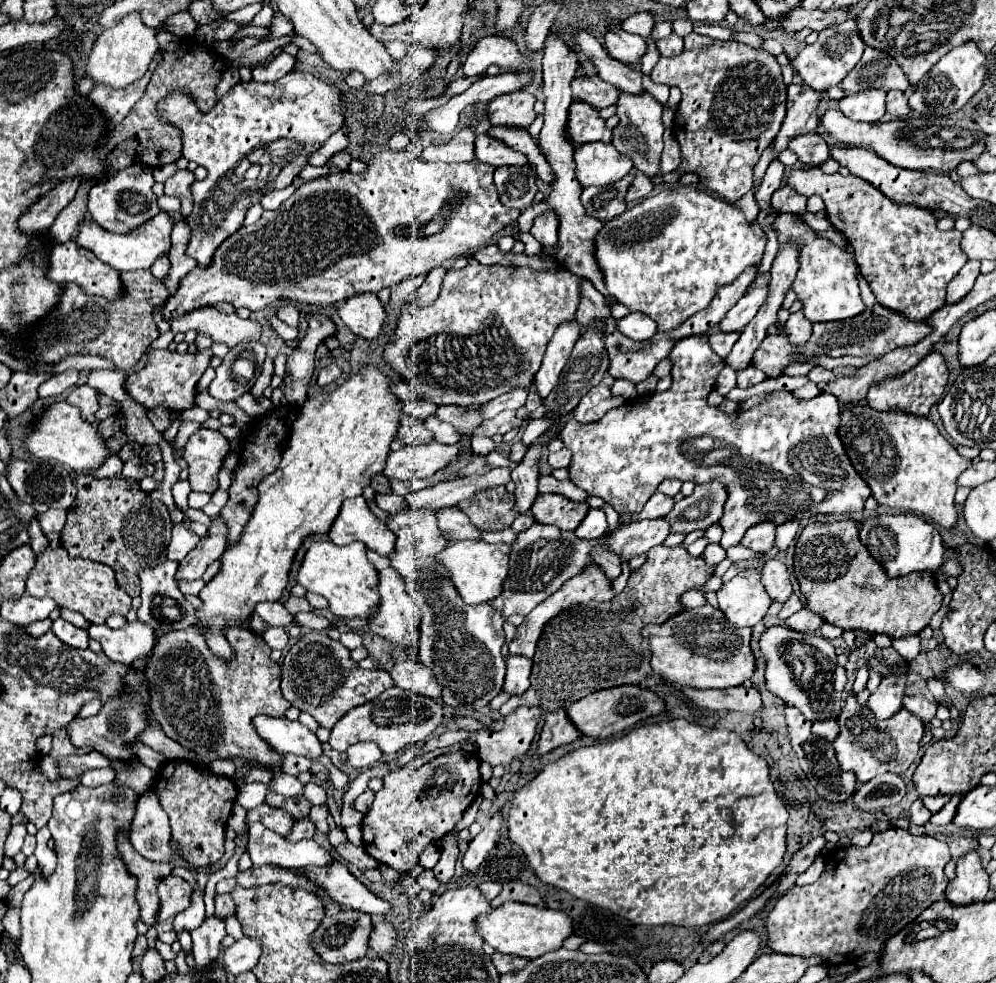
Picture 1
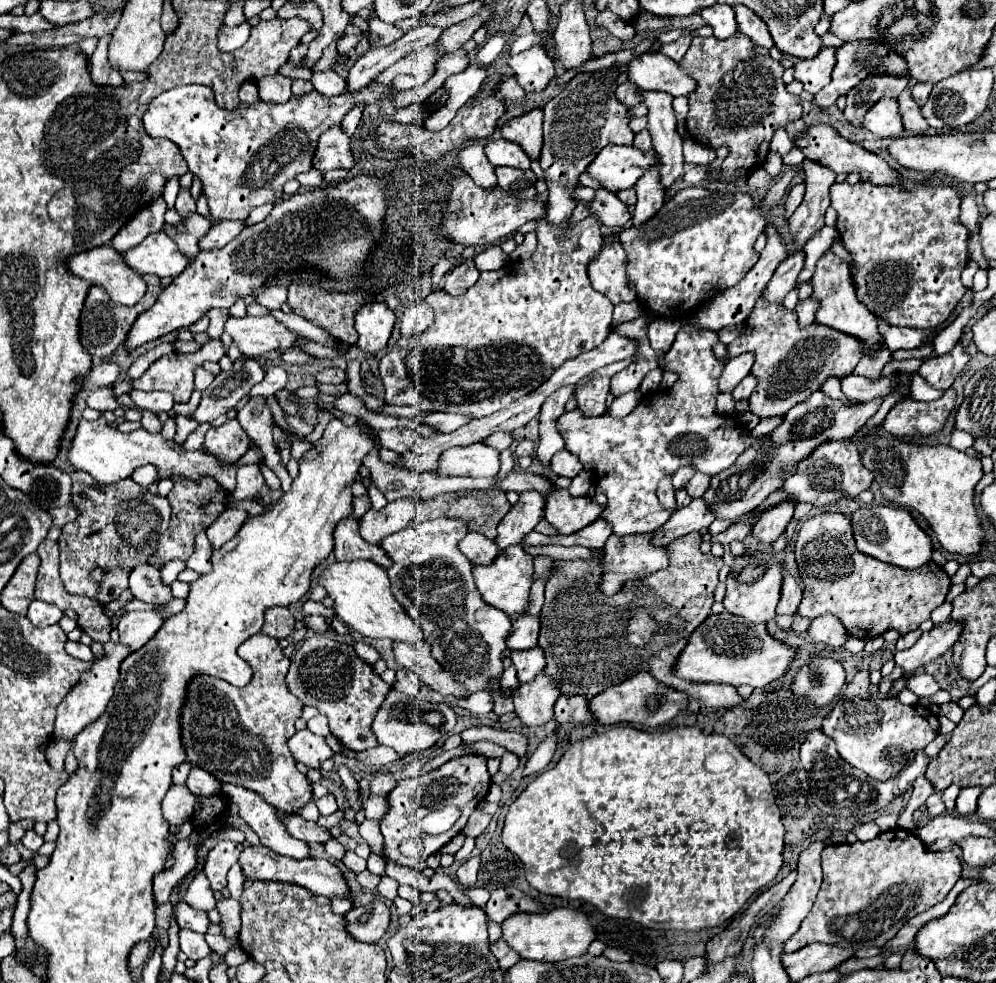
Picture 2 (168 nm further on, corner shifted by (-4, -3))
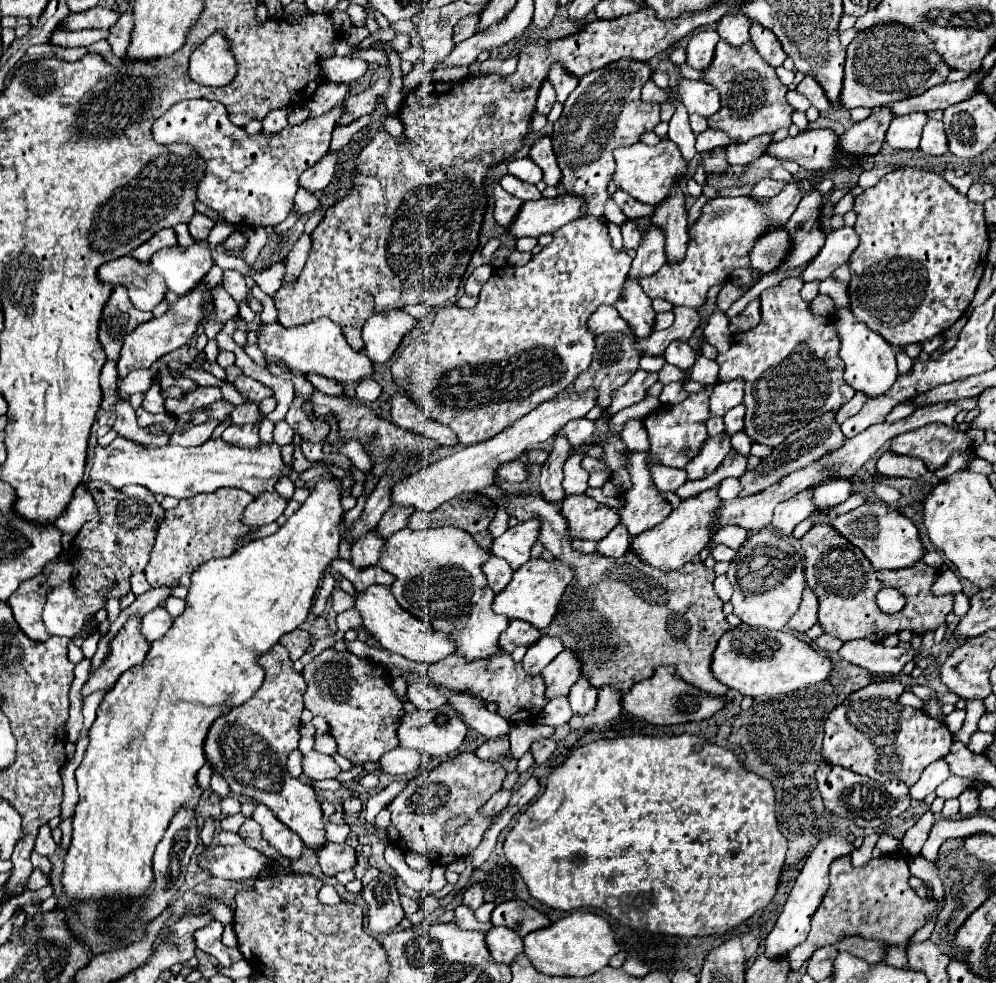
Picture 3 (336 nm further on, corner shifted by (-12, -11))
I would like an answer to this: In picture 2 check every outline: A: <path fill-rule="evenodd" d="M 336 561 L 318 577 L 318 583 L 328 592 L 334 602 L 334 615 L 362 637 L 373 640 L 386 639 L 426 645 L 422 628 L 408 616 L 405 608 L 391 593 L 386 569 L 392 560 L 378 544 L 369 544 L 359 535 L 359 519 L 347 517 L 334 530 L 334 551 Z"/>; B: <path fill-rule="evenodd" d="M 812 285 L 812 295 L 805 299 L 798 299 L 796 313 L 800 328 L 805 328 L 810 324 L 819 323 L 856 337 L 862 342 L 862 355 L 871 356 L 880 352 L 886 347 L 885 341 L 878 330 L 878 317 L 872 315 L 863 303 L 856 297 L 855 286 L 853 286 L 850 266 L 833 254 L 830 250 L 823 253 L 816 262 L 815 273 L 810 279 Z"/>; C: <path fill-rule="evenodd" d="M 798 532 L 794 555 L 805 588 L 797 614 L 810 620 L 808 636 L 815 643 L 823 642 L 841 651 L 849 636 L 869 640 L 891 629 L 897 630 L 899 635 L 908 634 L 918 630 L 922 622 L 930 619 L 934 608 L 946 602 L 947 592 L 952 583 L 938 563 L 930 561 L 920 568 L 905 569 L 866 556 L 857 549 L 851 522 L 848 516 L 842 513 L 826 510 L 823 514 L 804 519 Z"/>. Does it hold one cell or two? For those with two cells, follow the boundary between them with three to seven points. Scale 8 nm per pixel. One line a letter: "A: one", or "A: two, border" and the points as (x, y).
A: two, border (335, 561), (352, 561), (363, 558), (373, 561), (385, 569)
B: two, border (811, 296), (819, 302), (819, 307), (814, 315), (816, 322)
C: two, border (810, 620), (818, 615), (832, 613), (850, 635)

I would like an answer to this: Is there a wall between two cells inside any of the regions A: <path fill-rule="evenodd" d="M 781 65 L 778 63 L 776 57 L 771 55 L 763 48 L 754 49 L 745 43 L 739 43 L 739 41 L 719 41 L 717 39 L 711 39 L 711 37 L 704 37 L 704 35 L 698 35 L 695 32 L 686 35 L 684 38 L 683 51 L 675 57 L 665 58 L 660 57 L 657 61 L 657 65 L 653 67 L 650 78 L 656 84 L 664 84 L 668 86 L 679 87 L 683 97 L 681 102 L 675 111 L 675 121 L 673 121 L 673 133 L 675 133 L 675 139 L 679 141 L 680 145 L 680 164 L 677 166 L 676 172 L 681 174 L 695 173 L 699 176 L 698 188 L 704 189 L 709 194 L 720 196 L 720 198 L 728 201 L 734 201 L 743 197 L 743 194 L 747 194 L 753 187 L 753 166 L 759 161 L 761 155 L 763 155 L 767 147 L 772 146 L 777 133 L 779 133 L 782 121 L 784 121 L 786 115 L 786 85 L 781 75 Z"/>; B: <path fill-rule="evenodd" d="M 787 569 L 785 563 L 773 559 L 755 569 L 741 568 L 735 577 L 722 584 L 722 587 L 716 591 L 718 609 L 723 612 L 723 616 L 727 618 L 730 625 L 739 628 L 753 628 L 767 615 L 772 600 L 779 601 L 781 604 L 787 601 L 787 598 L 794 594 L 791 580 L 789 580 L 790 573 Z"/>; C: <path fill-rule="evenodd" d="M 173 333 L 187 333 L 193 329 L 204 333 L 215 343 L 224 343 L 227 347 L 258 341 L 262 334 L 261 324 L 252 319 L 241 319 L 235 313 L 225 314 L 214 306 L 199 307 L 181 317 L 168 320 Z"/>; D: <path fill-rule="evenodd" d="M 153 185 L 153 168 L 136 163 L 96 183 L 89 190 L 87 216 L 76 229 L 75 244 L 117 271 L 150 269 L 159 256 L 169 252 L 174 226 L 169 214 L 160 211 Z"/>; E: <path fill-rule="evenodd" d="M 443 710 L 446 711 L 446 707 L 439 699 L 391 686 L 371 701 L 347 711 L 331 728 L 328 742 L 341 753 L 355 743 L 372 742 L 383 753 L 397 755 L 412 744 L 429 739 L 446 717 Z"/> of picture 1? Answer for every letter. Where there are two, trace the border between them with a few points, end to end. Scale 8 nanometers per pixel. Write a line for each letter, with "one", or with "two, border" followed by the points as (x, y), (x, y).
A: one
B: two, border (760, 567), (759, 576), (762, 586), (771, 600)
C: one
D: two, border (160, 212), (127, 232), (108, 231), (87, 215)
E: one

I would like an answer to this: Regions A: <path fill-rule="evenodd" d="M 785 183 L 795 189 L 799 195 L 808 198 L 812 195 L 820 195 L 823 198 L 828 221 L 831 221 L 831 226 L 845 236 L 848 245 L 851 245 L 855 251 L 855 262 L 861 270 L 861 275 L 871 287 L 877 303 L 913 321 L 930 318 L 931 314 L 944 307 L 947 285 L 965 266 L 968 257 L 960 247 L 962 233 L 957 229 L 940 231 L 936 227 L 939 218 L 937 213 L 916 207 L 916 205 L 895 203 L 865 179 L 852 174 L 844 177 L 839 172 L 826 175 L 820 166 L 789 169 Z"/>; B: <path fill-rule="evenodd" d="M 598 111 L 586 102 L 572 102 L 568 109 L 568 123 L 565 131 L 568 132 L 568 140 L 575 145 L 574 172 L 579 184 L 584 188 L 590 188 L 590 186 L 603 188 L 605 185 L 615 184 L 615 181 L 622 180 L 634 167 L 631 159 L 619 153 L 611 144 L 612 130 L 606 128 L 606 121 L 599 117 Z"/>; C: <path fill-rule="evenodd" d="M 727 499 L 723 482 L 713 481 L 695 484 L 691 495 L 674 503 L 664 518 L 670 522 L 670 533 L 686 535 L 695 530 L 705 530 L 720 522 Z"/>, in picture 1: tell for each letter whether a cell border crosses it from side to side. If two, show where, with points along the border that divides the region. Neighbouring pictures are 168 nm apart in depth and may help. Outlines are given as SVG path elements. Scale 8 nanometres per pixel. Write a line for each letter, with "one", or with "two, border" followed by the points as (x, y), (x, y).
A: one
B: two, border (610, 144), (592, 141), (575, 145)
C: one

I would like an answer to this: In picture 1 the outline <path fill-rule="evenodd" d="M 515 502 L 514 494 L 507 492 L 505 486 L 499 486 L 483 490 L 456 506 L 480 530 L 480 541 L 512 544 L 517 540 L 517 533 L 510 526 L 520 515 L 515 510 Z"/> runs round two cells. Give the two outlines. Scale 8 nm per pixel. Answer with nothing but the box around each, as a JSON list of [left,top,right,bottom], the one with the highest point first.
[[458,486,520,530],[480,527,517,544]]

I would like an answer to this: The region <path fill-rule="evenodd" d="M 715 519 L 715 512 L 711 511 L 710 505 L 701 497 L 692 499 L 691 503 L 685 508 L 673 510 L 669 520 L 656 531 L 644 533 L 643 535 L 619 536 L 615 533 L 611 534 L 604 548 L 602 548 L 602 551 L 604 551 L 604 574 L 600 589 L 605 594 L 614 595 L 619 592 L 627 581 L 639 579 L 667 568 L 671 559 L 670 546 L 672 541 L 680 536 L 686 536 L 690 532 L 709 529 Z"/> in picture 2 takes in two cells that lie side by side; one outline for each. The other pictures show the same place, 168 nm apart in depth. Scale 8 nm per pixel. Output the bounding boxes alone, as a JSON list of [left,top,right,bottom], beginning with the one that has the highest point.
[[653,497,715,547],[600,531,671,595]]

